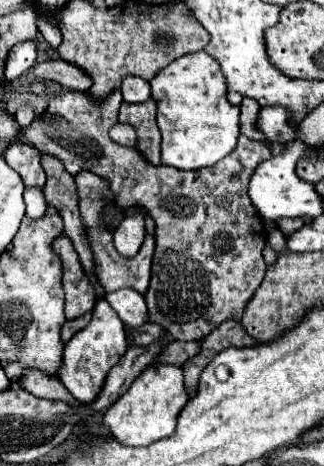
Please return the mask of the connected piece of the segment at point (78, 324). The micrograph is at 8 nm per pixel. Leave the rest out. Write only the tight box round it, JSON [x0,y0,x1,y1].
[61,312,91,342]

